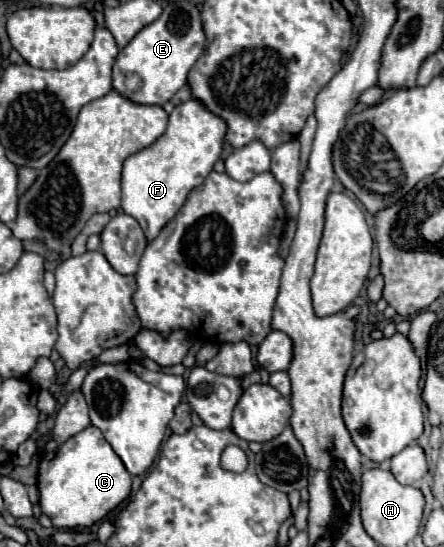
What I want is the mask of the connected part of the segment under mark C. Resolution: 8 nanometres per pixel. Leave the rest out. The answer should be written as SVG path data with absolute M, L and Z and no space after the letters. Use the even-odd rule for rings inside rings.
M89 426L83 432L75 434L67 440L55 454L43 454L39 464L39 506L43 514L47 514L55 528L87 528L105 518L111 510L115 510L129 494L131 494L131 476L113 448L107 444L99 428Z

